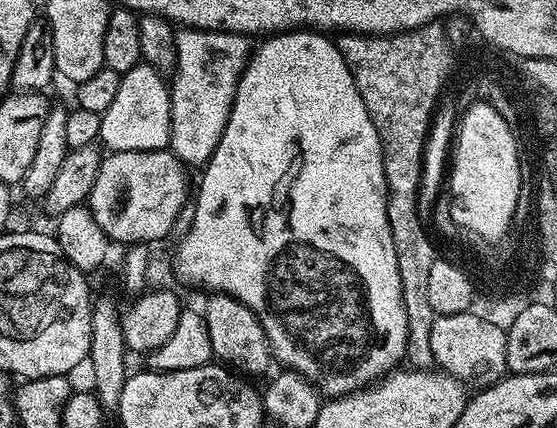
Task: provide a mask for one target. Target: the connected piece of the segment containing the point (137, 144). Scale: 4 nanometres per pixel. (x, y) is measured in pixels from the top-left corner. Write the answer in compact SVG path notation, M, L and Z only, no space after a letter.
M142 63L140 65L136 65L131 69L131 71L122 74L121 81L119 85L119 90L115 95L114 102L111 103L111 106L108 107L107 111L101 116L101 125L100 125L100 142L103 142L107 145L105 146L110 152L117 151L131 151L131 150L159 150L164 149L169 144L170 139L170 129L171 129L171 96L168 84L166 80L163 81L164 76L157 70L157 68L150 66L149 64Z

